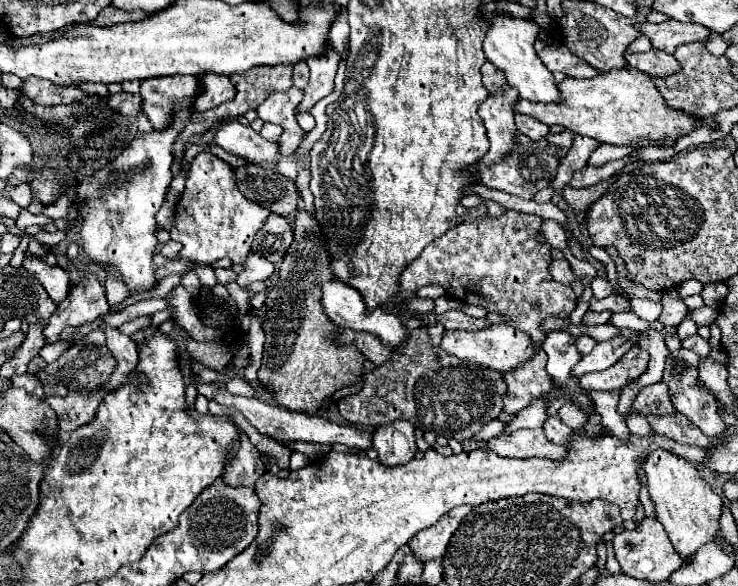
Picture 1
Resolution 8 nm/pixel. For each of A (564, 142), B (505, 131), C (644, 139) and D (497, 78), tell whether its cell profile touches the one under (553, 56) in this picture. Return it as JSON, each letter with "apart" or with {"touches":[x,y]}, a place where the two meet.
{"A":"apart","B":"apart","C":{"touches":[582,78]},"D":"apart"}

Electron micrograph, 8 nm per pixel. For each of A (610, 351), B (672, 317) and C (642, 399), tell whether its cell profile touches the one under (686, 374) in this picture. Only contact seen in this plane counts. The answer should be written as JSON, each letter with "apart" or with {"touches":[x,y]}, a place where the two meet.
{"A":"apart","B":"apart","C":{"touches":[668,390]}}

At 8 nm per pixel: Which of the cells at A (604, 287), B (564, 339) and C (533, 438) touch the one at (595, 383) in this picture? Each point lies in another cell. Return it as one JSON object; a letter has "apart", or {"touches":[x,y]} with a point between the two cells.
{"A":"apart","B":{"touches":[582,387]},"C":"apart"}

